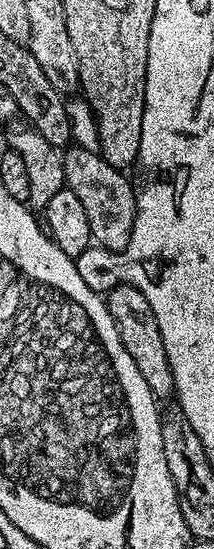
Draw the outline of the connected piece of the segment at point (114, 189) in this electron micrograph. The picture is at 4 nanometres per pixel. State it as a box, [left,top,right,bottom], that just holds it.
[63,144,137,250]

